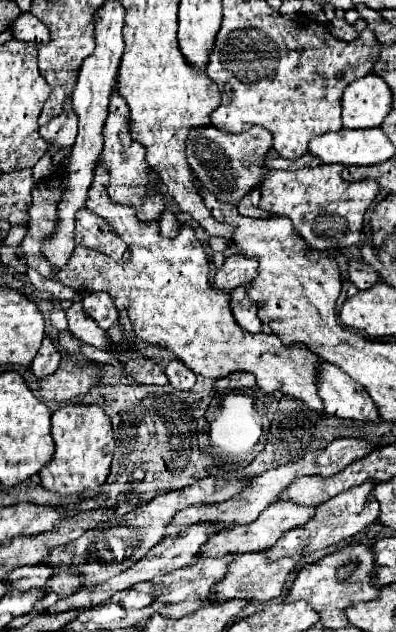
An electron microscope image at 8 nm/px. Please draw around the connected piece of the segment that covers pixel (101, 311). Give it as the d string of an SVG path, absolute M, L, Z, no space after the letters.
M99 291L99 293L87 293L83 297L83 307L87 311L89 317L93 317L97 321L97 325L101 329L109 329L117 323L119 319L119 311L115 309L115 303L113 299L105 293L105 291Z

